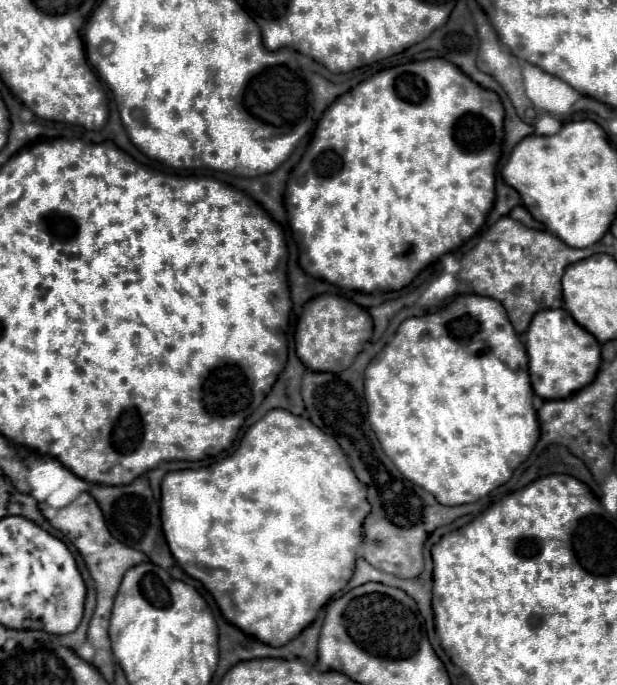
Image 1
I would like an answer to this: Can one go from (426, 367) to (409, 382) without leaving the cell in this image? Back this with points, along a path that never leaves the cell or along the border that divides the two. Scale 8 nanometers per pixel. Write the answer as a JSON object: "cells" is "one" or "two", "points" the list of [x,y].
{"cells":"one","points":[[415,374]]}

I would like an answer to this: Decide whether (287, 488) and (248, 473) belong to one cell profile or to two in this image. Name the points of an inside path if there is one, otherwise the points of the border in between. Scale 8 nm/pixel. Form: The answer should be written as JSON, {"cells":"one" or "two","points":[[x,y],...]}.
{"cells":"one","points":[[267,472]]}

